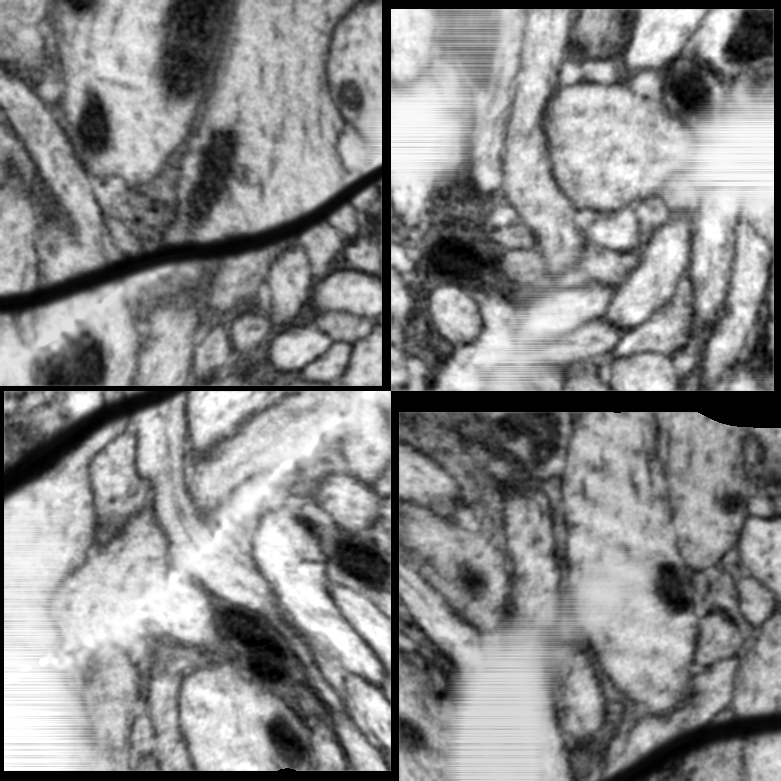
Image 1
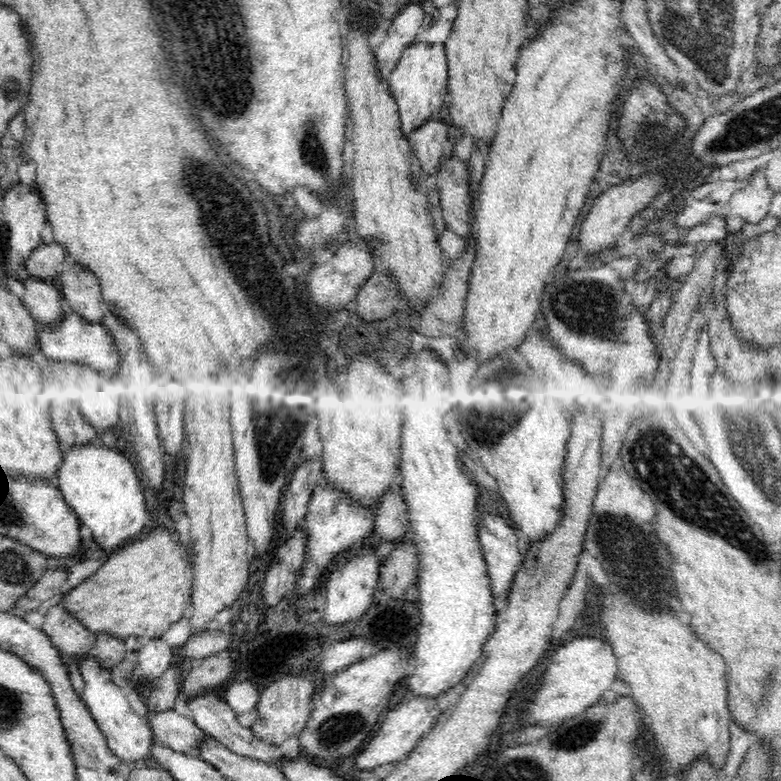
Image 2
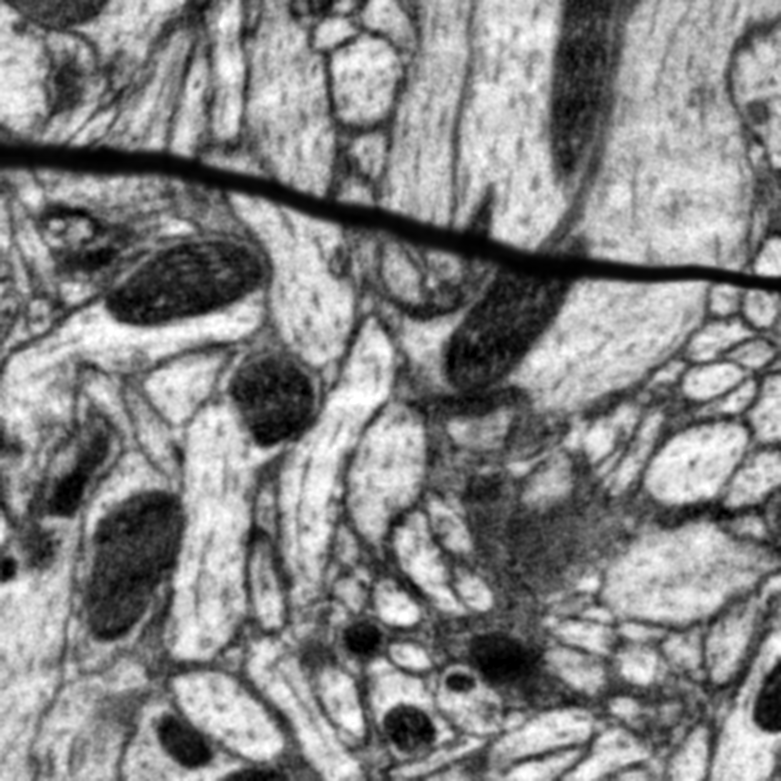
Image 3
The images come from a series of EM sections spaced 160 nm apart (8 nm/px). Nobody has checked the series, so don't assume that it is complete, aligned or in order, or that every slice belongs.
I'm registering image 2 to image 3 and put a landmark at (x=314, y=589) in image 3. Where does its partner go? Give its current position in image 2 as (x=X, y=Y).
(x=444, y=595)

